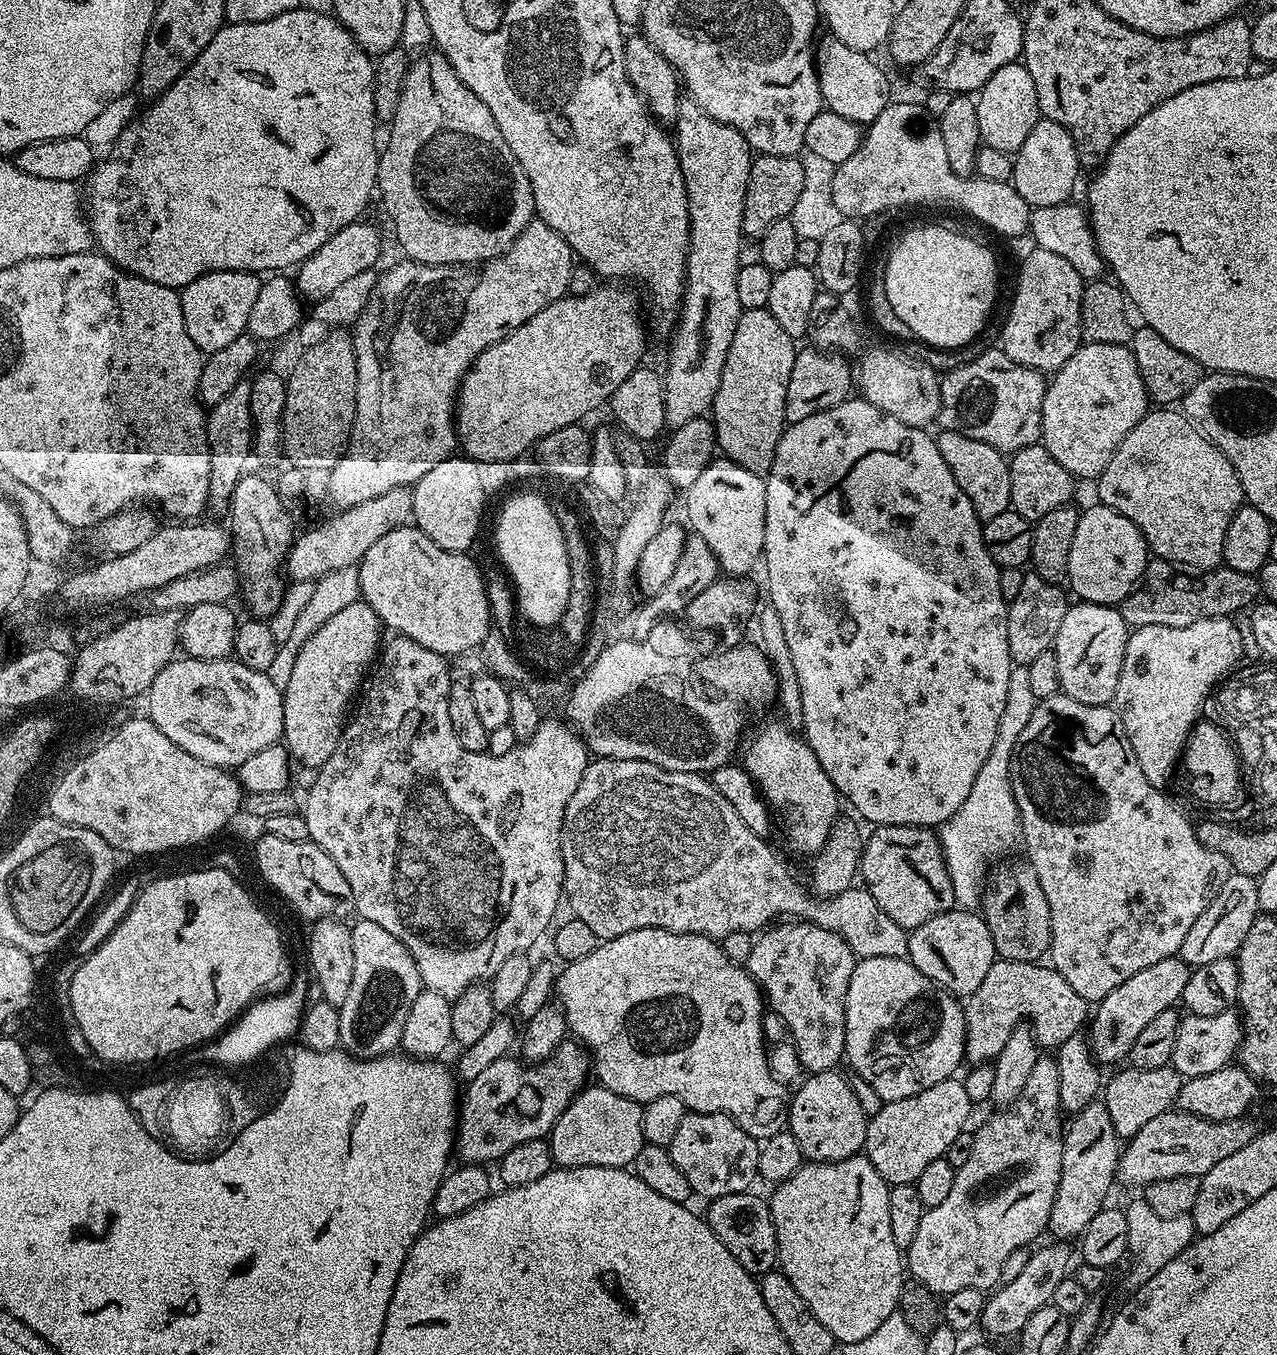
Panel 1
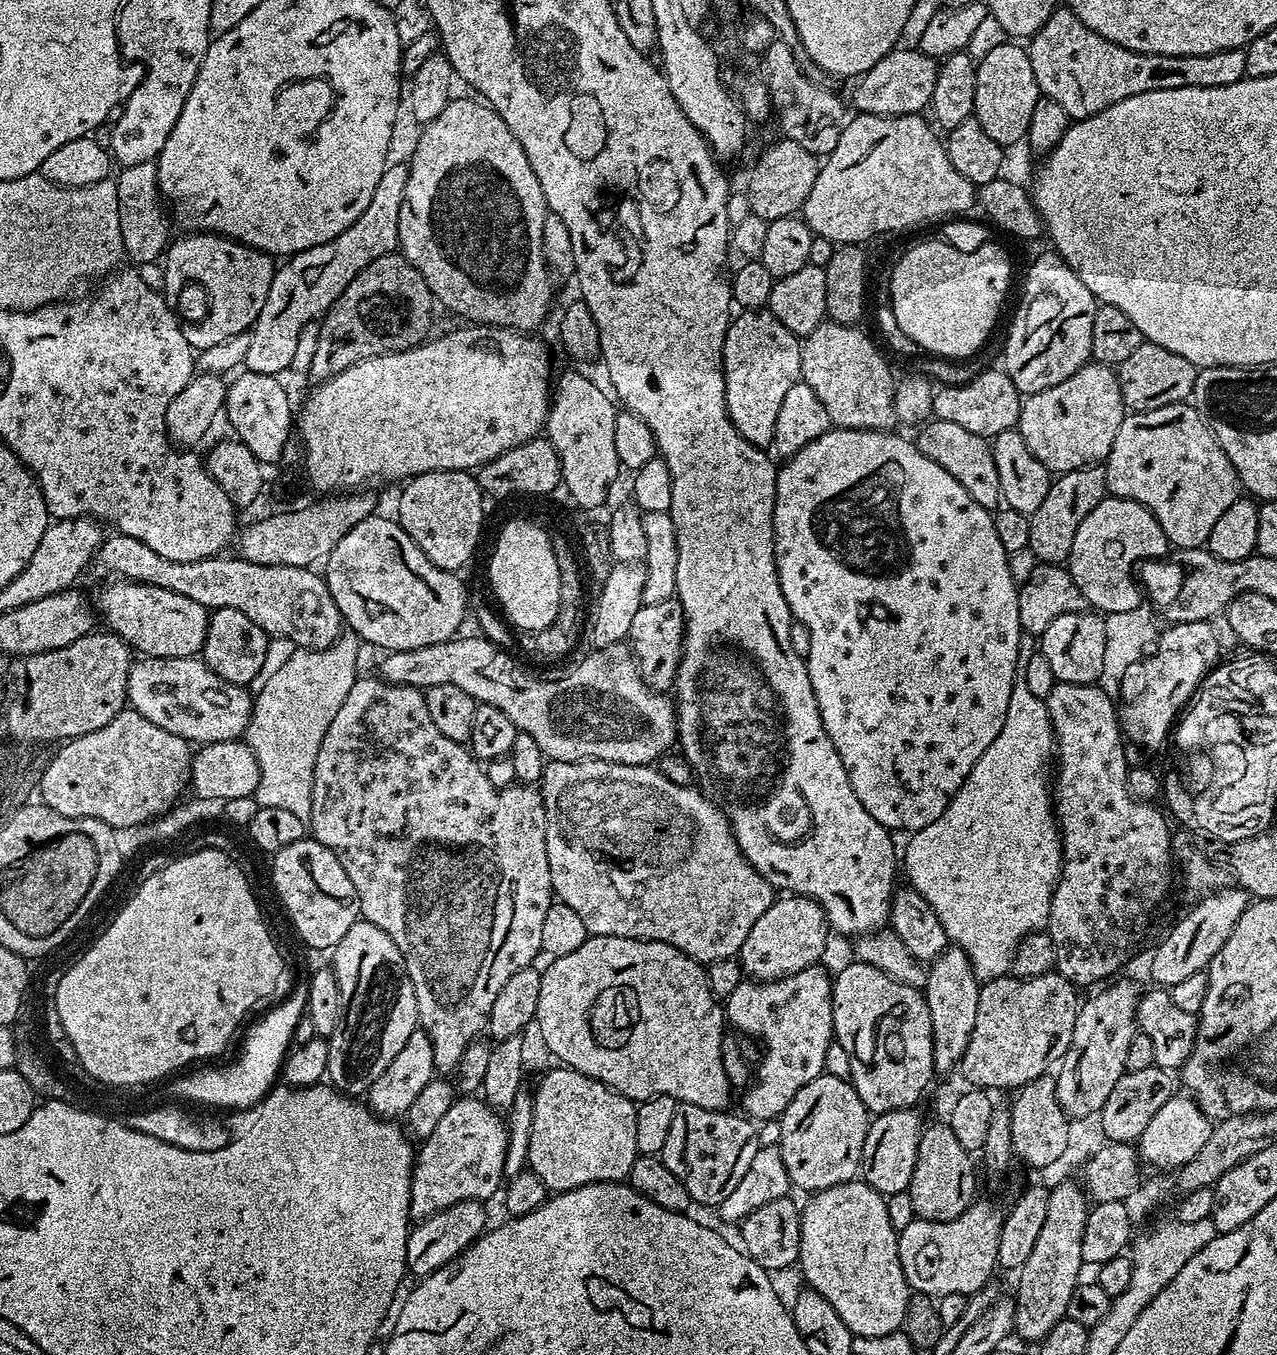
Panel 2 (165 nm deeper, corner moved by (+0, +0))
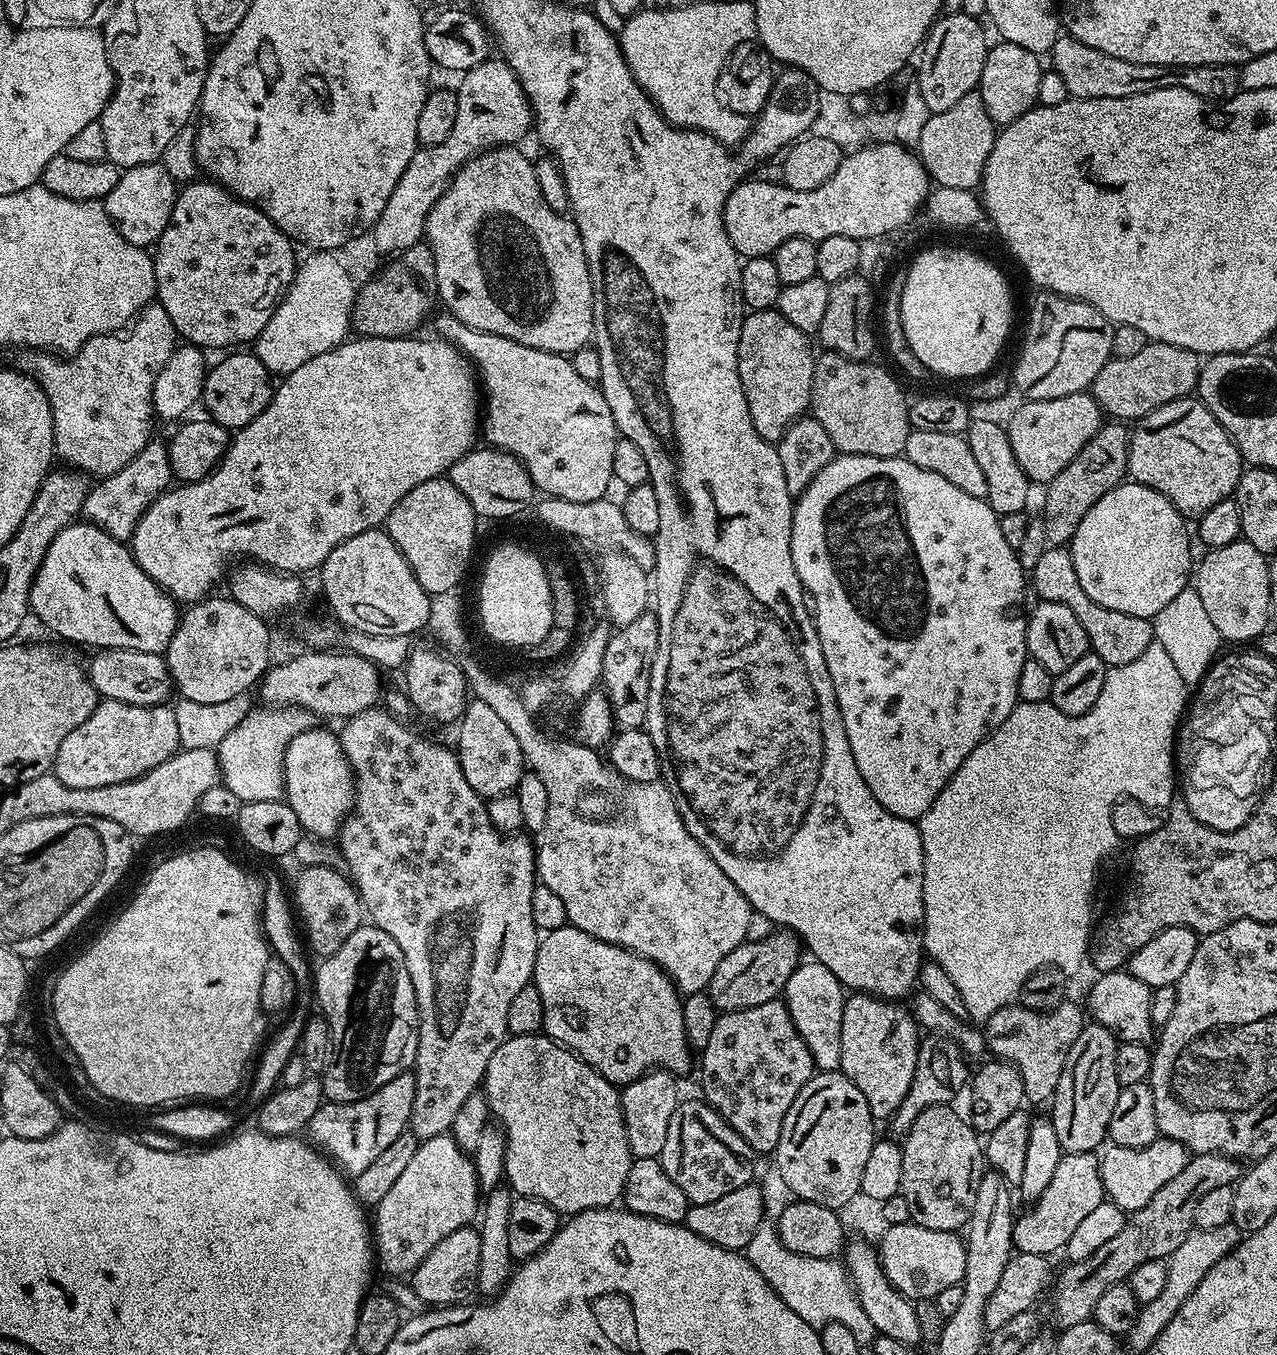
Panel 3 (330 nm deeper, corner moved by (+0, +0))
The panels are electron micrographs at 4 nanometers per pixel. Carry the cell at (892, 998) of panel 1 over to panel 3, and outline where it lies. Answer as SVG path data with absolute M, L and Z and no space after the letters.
M852 994L845 999L839 1071L862 1090L862 1098L866 1098L866 1106L877 1121L887 1121L902 1106L914 1078L921 1039L922 1029L903 1003L867 994Z

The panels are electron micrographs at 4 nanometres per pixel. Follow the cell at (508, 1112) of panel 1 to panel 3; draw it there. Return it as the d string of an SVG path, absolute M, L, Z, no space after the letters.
M452 1135L419 1141L406 1170L390 1186L386 1198L374 1206L374 1256L379 1267L381 1264L392 1276L407 1277L446 1234L469 1227L481 1204L473 1157L461 1152Z

